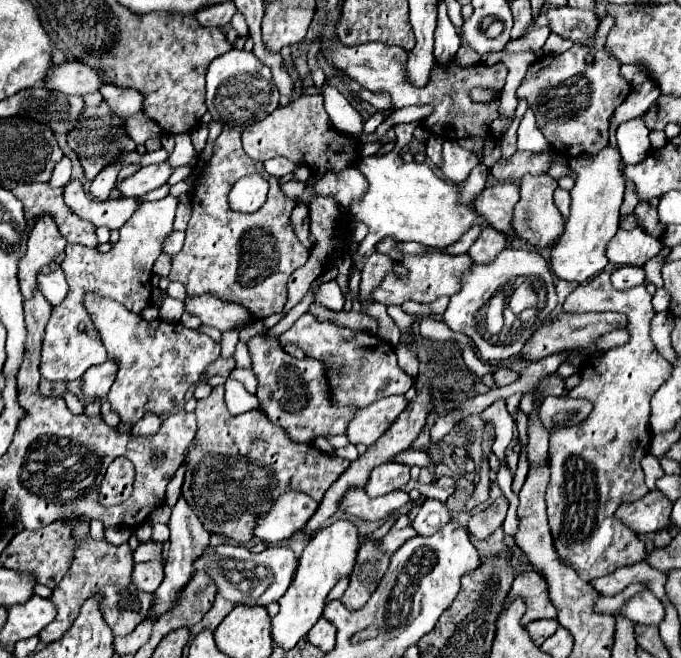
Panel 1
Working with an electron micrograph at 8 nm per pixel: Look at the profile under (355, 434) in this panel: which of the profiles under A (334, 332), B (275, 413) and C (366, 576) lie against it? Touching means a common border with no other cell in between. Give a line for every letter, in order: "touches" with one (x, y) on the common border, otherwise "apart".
A: touches (381, 398)
B: touches (350, 421)
C: apart

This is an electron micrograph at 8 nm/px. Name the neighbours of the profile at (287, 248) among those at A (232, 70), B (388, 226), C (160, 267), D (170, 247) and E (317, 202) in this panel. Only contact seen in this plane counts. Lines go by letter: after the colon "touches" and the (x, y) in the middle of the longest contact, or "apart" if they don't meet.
A: touches (232, 126)
B: apart
C: touches (171, 266)
D: touches (182, 244)
E: touches (289, 278)

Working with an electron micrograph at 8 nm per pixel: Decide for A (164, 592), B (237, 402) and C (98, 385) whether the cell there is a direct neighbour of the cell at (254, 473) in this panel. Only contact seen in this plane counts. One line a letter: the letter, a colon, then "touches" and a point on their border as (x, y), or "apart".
A: touches (195, 515)
B: touches (229, 409)
C: apart

